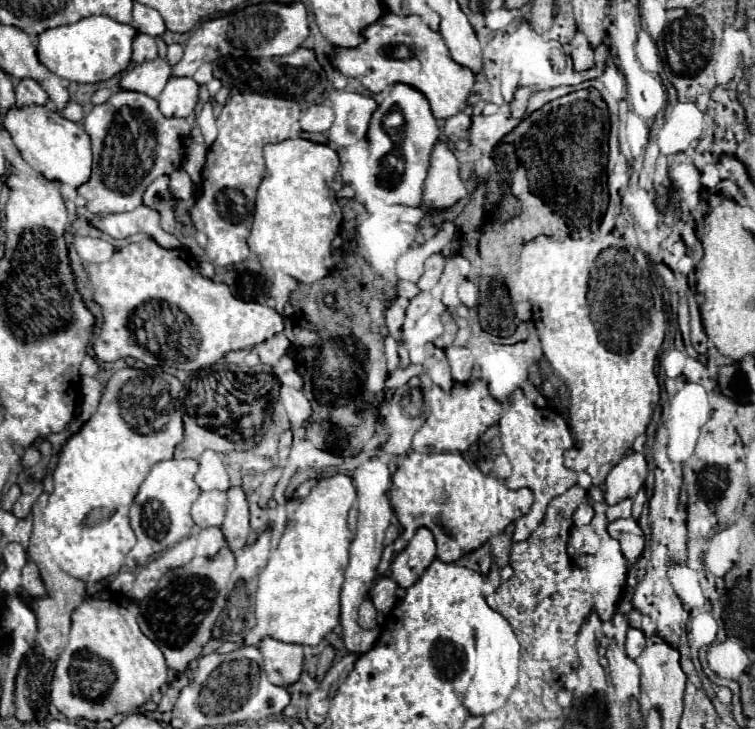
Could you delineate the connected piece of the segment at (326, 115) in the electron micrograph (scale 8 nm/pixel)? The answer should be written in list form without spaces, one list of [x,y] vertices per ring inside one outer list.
[[[309,105],[301,113],[301,129],[309,133],[325,133],[333,125],[333,109],[329,105]]]

